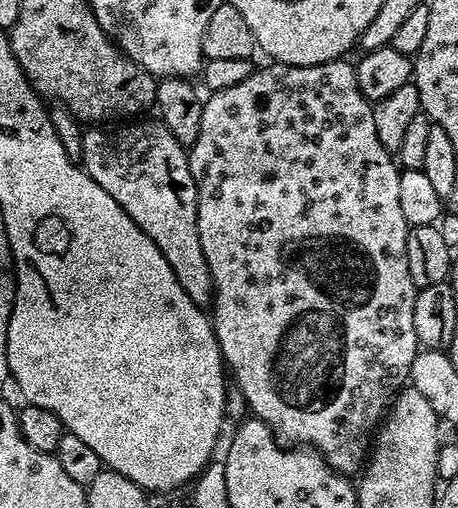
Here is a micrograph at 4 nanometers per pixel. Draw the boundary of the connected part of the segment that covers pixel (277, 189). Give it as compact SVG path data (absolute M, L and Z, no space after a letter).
M338 59L328 61L322 65L278 65L269 63L266 69L254 68L254 71L243 83L235 83L235 87L227 87L218 93L210 92L203 101L203 120L199 122L199 135L193 145L188 146L189 166L191 175L195 179L197 188L197 222L199 223L199 243L203 247L203 255L207 259L207 267L211 271L213 280L213 296L215 304L211 309L213 330L221 348L221 359L225 368L231 374L231 381L235 384L236 392L240 393L242 402L250 409L248 412L257 417L267 427L271 427L273 438L283 447L312 447L321 454L321 458L329 464L336 473L357 475L362 472L363 466L371 452L371 442L375 437L375 430L380 426L392 400L401 392L409 381L409 368L418 355L419 346L415 335L415 299L417 285L411 279L411 267L407 267L407 235L411 226L407 219L403 219L403 210L399 207L399 179L401 169L395 160L394 154L383 143L379 143L379 134L375 131L375 115L373 105L359 91L359 79L356 68L348 65L348 60Z

